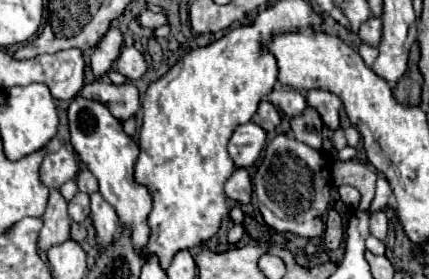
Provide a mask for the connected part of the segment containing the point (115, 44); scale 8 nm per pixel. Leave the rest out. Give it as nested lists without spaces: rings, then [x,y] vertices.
[[[111,27],[105,37],[99,41],[99,45],[95,47],[93,55],[91,55],[91,67],[93,73],[97,77],[103,77],[107,73],[107,69],[111,67],[111,63],[117,59],[119,51],[123,45],[123,33],[119,27]]]

